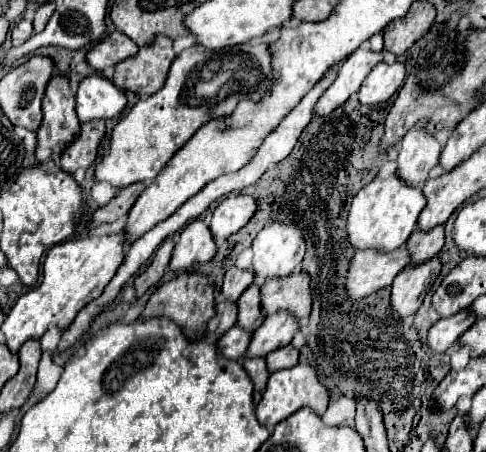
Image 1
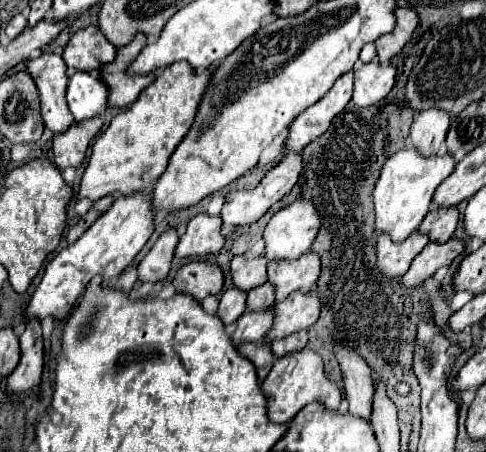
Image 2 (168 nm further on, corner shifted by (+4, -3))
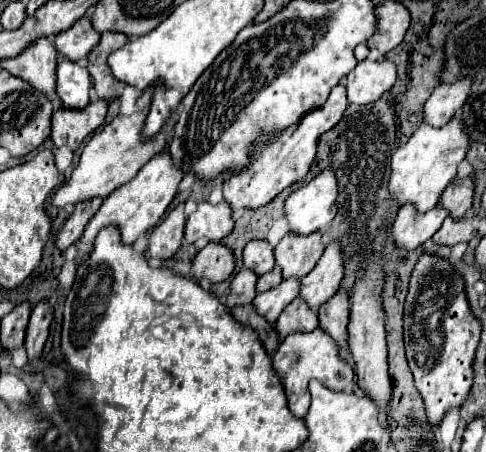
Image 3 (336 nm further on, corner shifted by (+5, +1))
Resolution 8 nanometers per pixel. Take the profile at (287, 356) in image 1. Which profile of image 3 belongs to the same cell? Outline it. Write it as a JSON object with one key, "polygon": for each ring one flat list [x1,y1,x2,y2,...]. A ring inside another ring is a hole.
{"polygon":[[295,297,277,319,277,331,281,337,295,331,313,331,317,327,319,327,317,311,309,309,309,305,301,297]]}

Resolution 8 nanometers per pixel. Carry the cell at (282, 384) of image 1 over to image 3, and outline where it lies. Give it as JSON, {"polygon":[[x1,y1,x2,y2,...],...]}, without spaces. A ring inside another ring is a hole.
{"polygon":[[317,327,315,331,309,331,309,333,297,331,297,333,287,335,283,339,283,343,279,345,277,355,273,357,273,367,275,367,275,371,279,373,279,377,285,385,287,399,289,399,289,409,295,417,305,417,305,413,309,409,307,383,311,379,319,379,325,387,329,387,333,391,347,389,355,379,353,367,339,355,339,345,321,327]]}

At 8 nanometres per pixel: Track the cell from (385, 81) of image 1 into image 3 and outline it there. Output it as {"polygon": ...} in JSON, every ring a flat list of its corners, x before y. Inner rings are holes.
{"polygon":[[361,61,357,67,345,77,347,101,355,105,367,105,377,101,385,91,395,85,395,63,385,61]]}

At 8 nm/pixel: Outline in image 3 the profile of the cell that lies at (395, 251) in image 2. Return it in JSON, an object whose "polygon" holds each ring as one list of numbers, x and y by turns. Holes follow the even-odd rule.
{"polygon":[[403,205,393,221,391,235,399,247,415,249,423,245,429,237,433,237,447,215,449,211,445,211,445,207,441,205,433,207,429,213,417,213,413,205]]}

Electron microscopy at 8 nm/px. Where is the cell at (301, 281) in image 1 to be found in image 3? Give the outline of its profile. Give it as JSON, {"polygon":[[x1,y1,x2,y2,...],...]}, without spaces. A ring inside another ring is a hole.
{"polygon":[[289,231,275,247,275,261,283,269,283,279,305,277,313,271,323,251,323,233,311,233,301,237,299,233]]}

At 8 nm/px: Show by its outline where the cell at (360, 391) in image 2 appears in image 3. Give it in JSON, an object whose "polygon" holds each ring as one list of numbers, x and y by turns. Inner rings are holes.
{"polygon":[[337,291,327,303,319,307,319,323,341,349,347,347,347,323,349,323,349,295,345,291]]}

